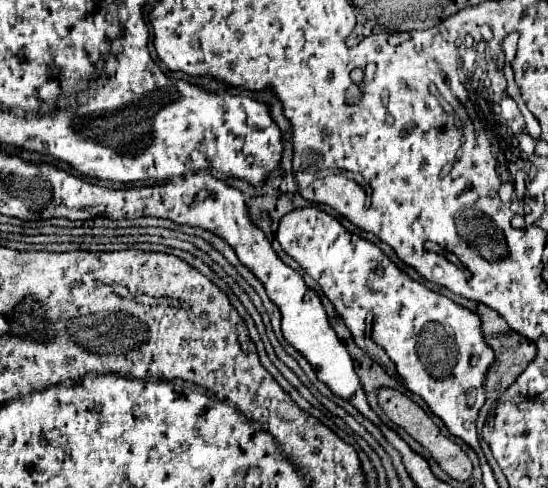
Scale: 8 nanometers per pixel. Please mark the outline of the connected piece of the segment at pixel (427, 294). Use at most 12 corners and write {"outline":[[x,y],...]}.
{"outline":[[314,206],[276,240],[480,452],[480,318]]}

